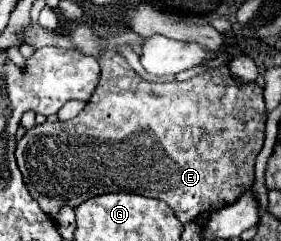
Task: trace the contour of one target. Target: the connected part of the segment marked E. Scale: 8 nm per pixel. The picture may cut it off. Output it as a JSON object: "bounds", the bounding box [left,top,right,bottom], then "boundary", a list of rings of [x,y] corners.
{"bounds":[16,47,264,223],"boundary":[[[108,47],[108,51],[100,57],[100,67],[102,67],[102,75],[100,75],[100,83],[94,89],[90,101],[86,103],[86,107],[80,111],[78,117],[74,117],[72,121],[56,121],[56,123],[42,123],[36,125],[34,129],[30,129],[16,147],[16,161],[18,167],[24,175],[24,183],[30,191],[30,195],[38,201],[38,205],[42,207],[42,211],[46,213],[58,213],[62,207],[78,207],[84,201],[88,201],[90,197],[102,195],[102,193],[114,193],[114,191],[124,191],[124,193],[138,193],[144,197],[156,197],[166,201],[172,211],[176,213],[176,217],[186,223],[186,221],[194,221],[198,215],[206,215],[206,213],[214,213],[218,209],[222,209],[224,205],[236,201],[236,197],[240,197],[240,193],[246,193],[252,183],[254,183],[254,159],[262,149],[264,143],[264,109],[248,109],[248,105],[240,99],[238,95],[238,83],[230,77],[226,67],[220,69],[212,69],[206,73],[200,73],[188,81],[178,81],[178,83],[152,83],[142,79],[140,75],[136,75],[136,71],[128,65],[128,61],[116,53],[114,47]]]}

